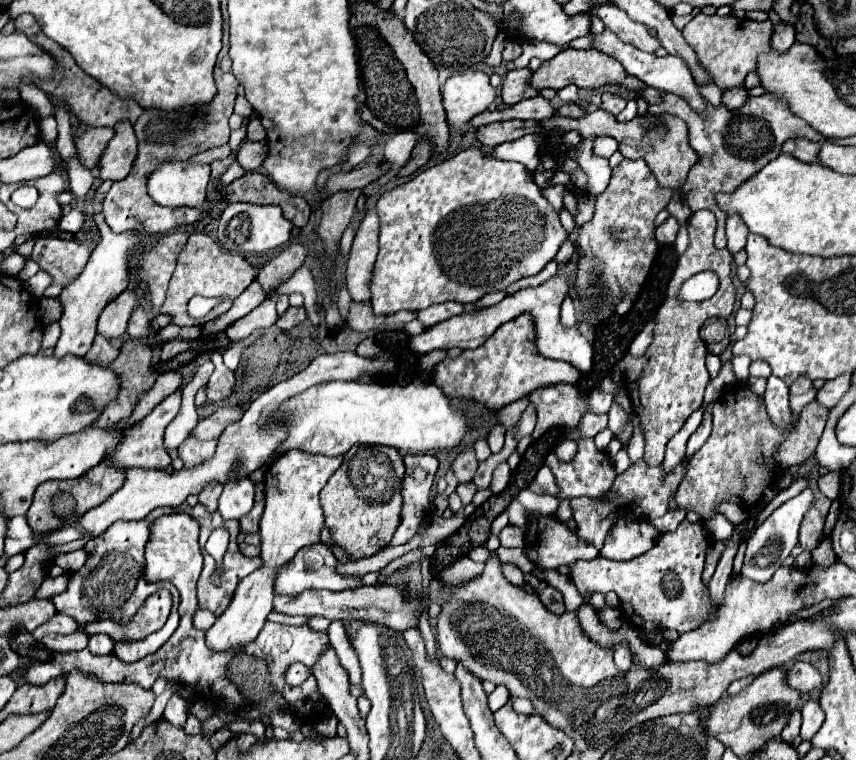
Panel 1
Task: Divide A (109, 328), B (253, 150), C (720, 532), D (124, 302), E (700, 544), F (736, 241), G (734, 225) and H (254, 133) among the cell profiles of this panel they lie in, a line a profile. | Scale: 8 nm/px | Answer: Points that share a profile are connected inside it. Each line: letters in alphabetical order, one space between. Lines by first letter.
A D
B
C
E
F G
H

